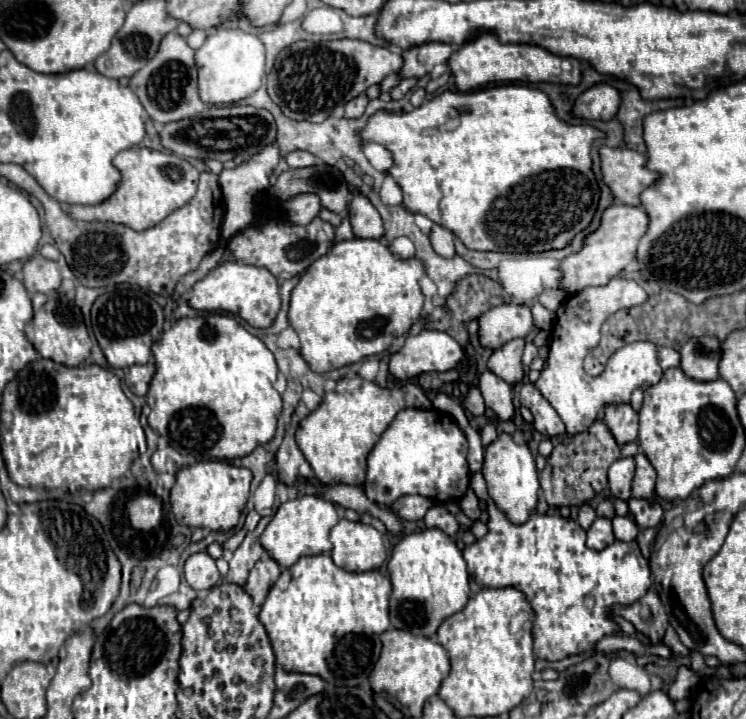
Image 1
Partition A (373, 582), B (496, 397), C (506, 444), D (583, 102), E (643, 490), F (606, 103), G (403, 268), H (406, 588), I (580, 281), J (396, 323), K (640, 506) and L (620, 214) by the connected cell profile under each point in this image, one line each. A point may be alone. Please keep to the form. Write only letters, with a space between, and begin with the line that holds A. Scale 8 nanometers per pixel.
A
B
C
D F
E
G J
H
I L
K

